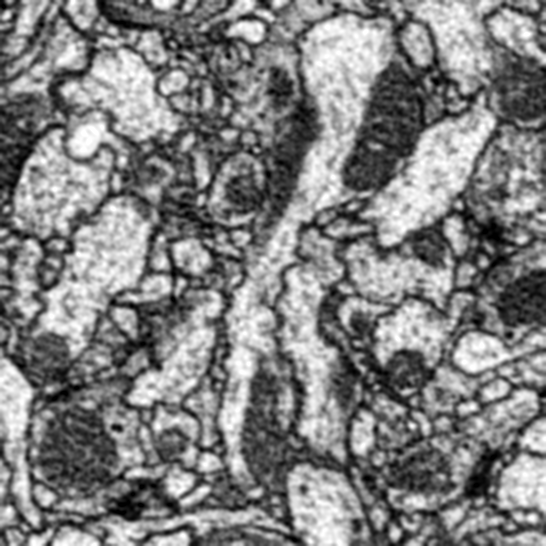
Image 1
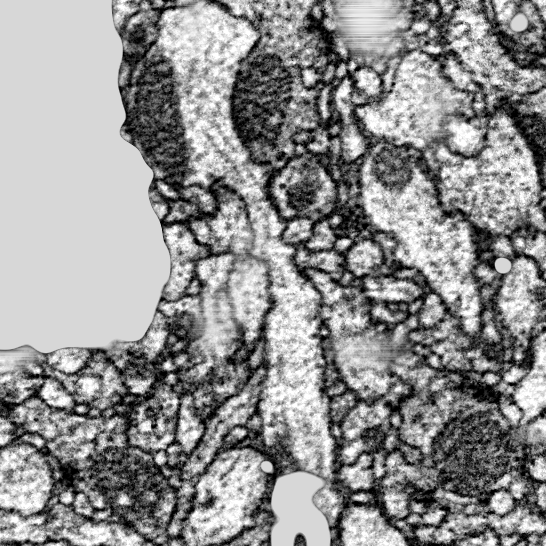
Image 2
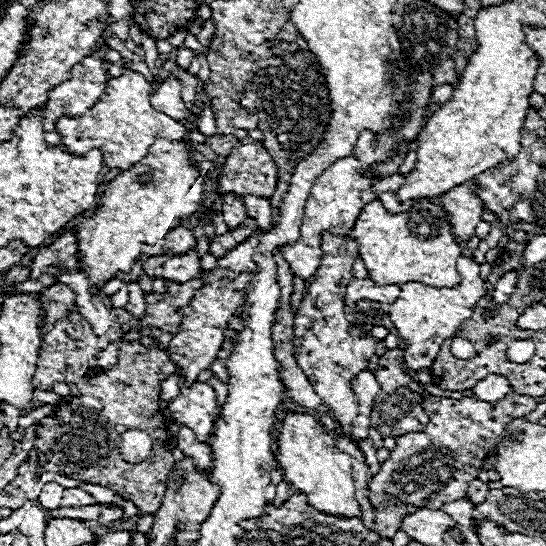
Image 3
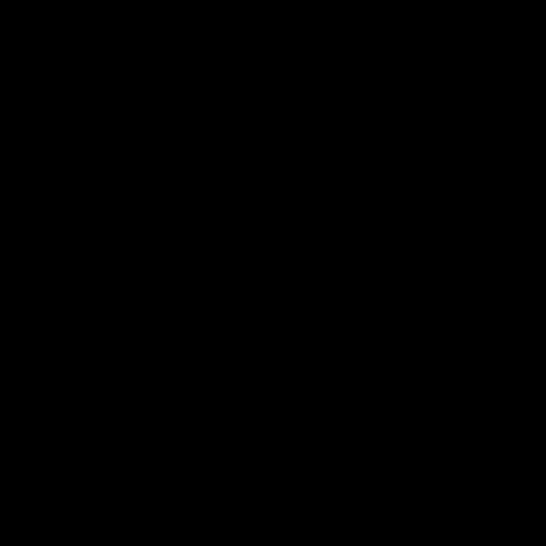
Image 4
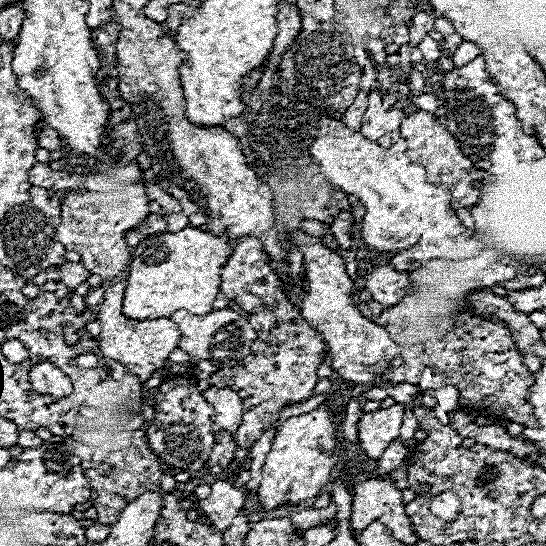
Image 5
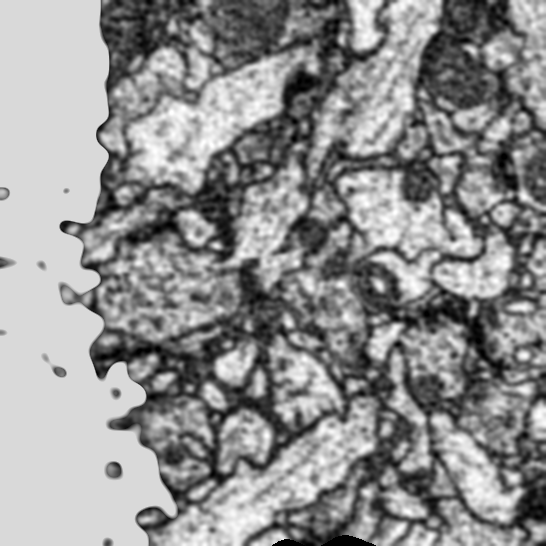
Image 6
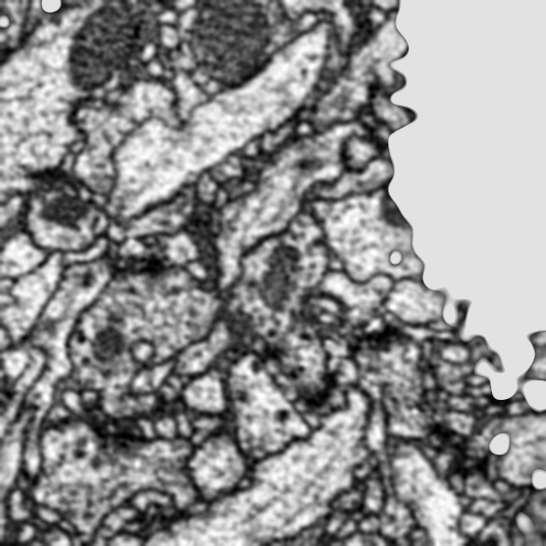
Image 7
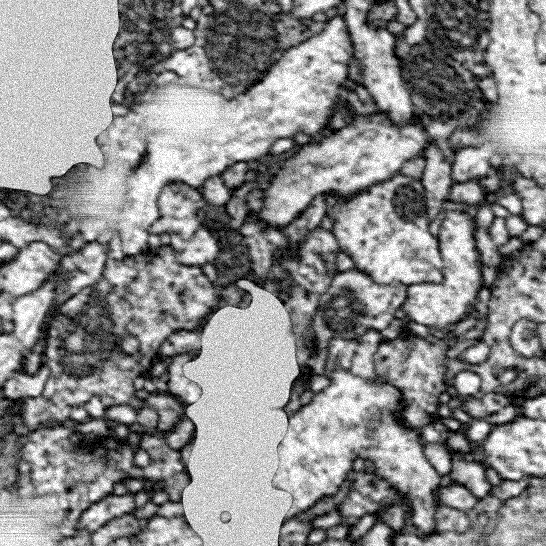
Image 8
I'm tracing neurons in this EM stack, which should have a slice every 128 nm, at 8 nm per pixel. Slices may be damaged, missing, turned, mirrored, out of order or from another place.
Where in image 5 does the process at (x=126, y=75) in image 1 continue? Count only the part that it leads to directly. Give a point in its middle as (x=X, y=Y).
(x=429, y=144)

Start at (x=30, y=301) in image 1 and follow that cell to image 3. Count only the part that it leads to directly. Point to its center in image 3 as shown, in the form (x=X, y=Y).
(x=19, y=328)

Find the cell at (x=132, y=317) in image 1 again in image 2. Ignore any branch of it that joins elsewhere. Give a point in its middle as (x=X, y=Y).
(x=431, y=312)

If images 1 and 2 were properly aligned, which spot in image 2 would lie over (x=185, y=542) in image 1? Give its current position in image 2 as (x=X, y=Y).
(x=360, y=542)

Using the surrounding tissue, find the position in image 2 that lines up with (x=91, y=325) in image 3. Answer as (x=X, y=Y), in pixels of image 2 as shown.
(x=446, y=311)

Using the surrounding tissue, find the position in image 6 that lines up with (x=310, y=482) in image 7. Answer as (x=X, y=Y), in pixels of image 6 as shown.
(x=341, y=444)

